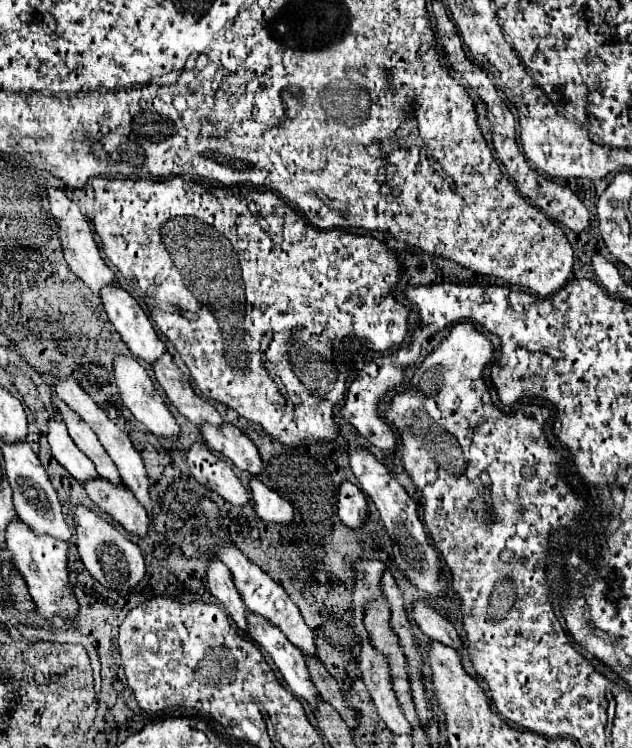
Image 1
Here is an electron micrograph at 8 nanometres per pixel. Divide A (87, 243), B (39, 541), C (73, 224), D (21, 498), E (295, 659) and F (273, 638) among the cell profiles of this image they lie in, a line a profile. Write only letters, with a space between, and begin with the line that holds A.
A C
B
D
E F

